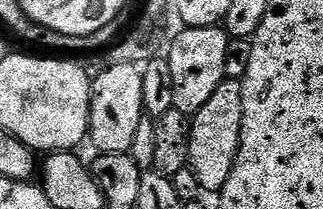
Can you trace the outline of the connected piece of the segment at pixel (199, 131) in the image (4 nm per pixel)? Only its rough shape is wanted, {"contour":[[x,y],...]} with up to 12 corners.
{"contour":[[225,78],[191,116],[188,162],[219,193],[240,152],[242,82]]}

